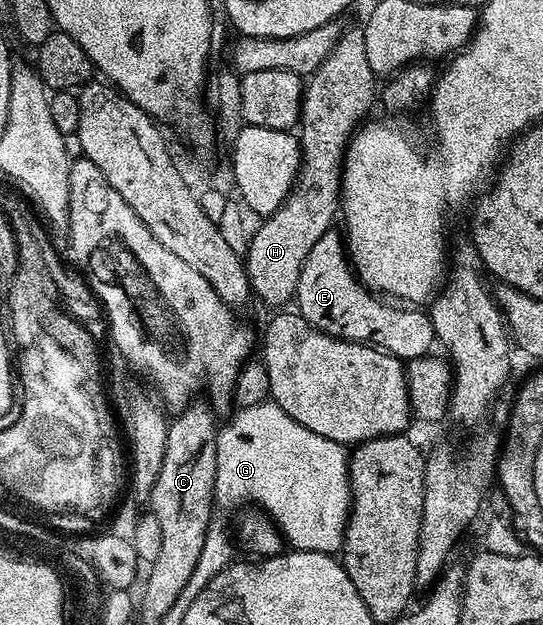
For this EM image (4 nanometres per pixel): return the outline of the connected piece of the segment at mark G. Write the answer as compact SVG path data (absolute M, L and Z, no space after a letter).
M273 402L249 406L248 408L239 408L236 416L226 425L220 427L219 437L217 438L217 474L215 475L215 503L221 509L223 508L239 508L242 504L247 504L252 500L256 509L262 510L270 519L274 520L284 541L292 549L301 552L326 552L335 554L342 549L343 535L347 529L347 522L351 514L351 470L349 467L349 452L346 447L337 442L333 442L329 438L321 438L321 434L313 434L313 430L309 430L305 426L301 426L301 422L297 422L293 418L289 418L289 414L285 414L285 410L281 410L281 406L277 406Z

